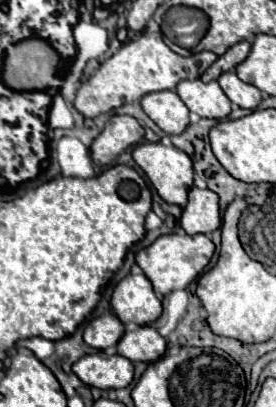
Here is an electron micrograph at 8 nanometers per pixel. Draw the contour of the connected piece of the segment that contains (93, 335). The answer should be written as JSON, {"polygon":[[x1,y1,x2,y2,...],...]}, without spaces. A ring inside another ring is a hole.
{"polygon":[[109,312,99,318,93,318,87,324,87,328,83,332,83,340,91,348,105,350,119,342,119,338,123,336,123,330,125,330,125,326,119,322,119,318]]}

